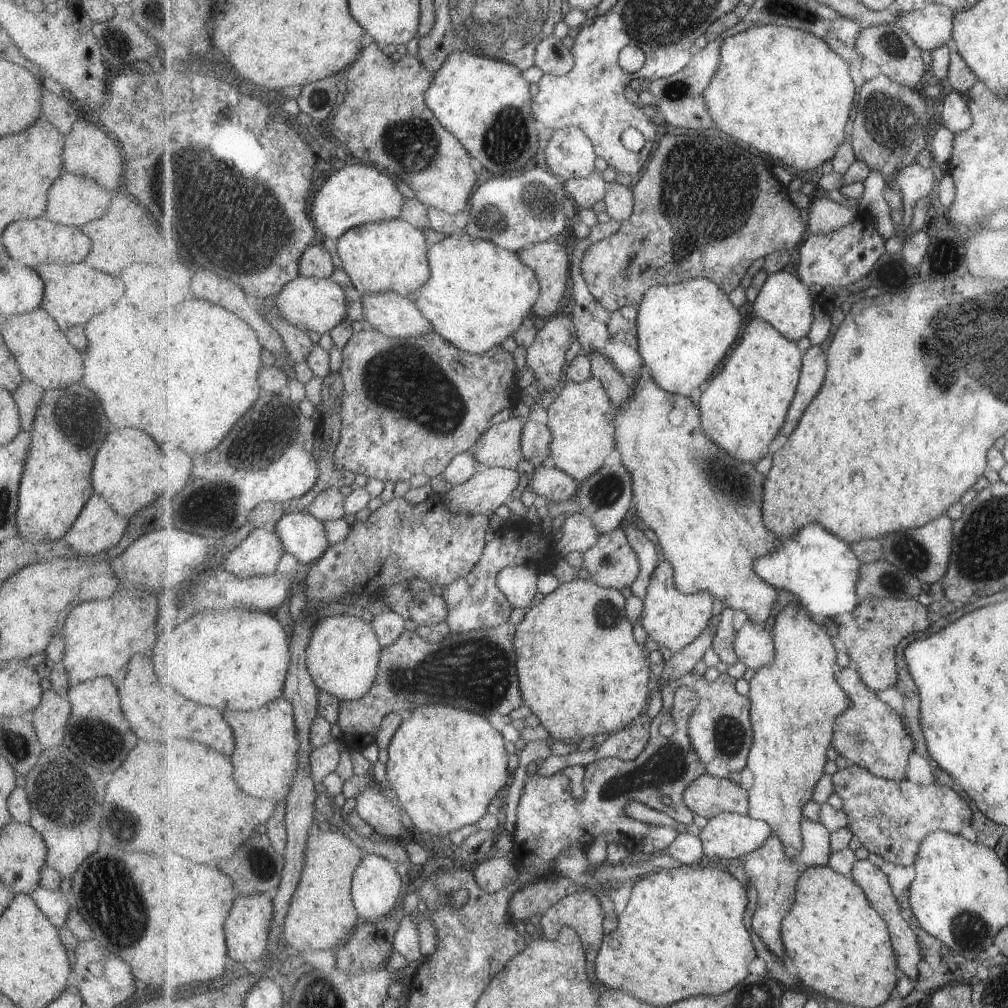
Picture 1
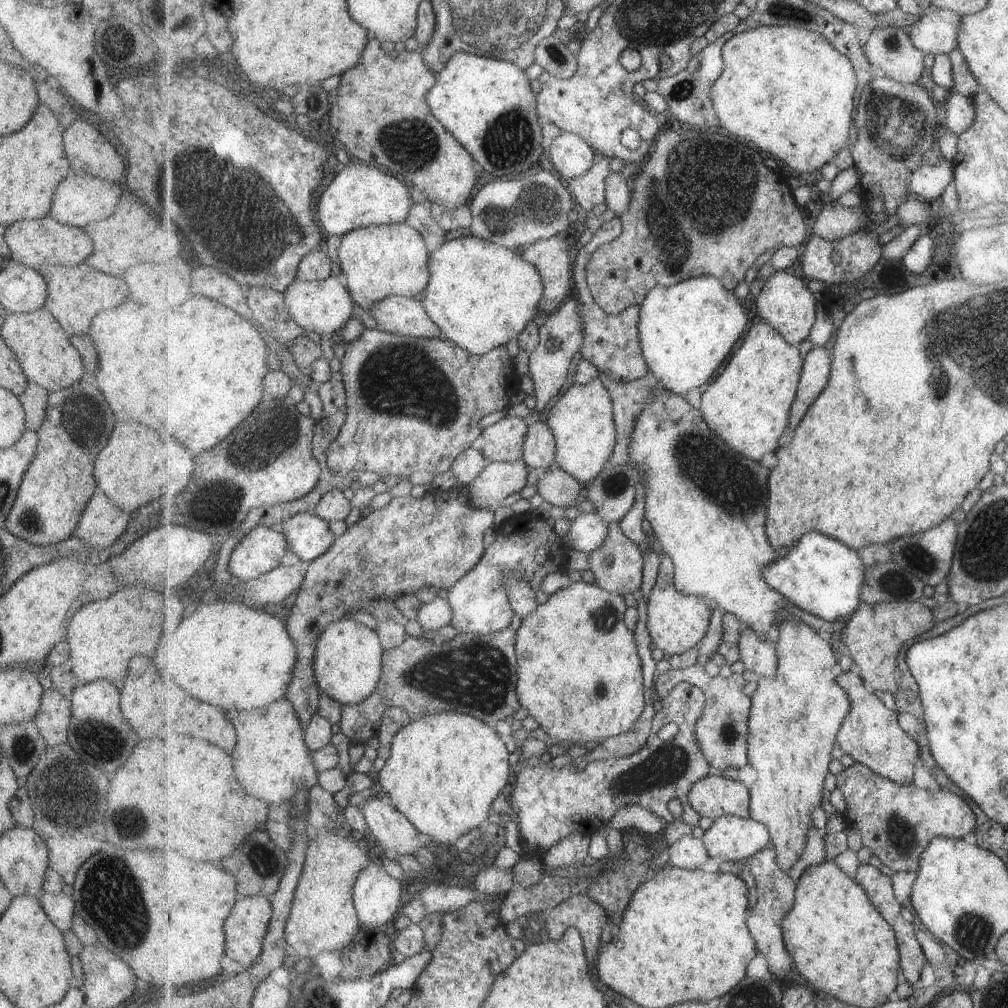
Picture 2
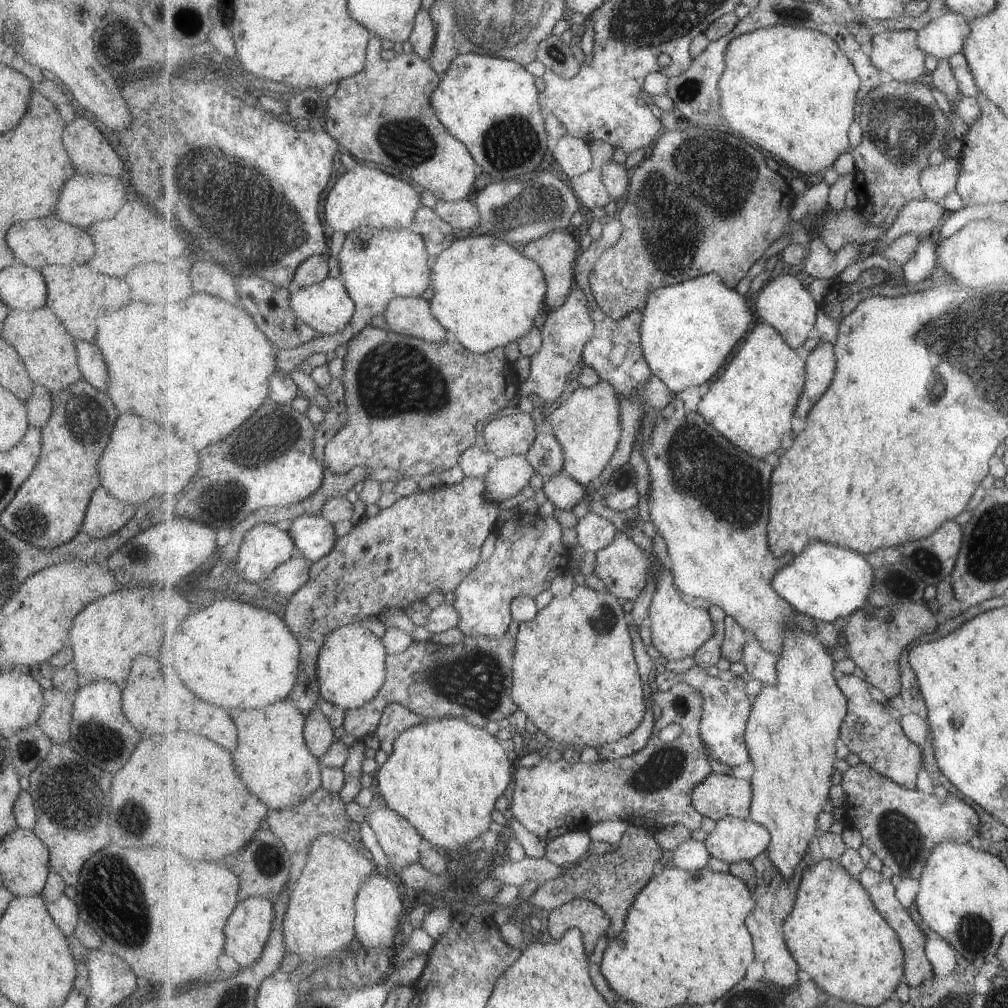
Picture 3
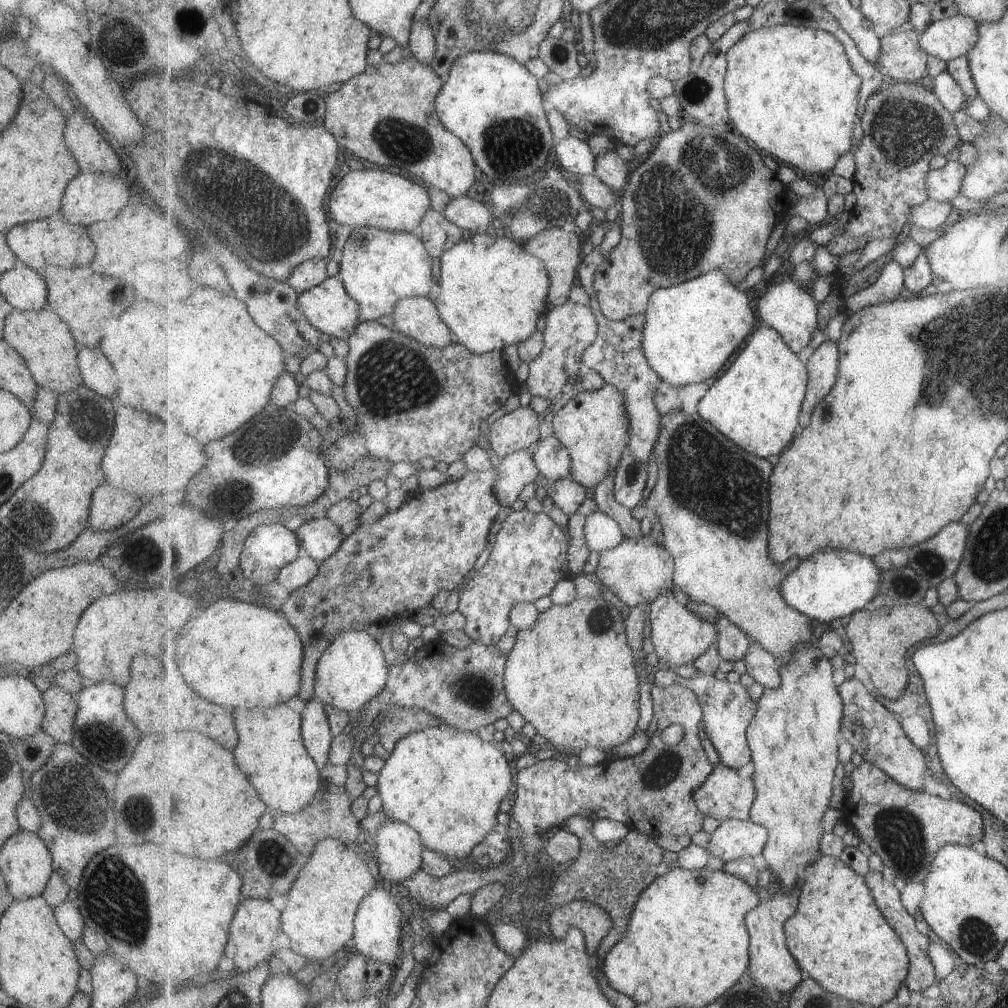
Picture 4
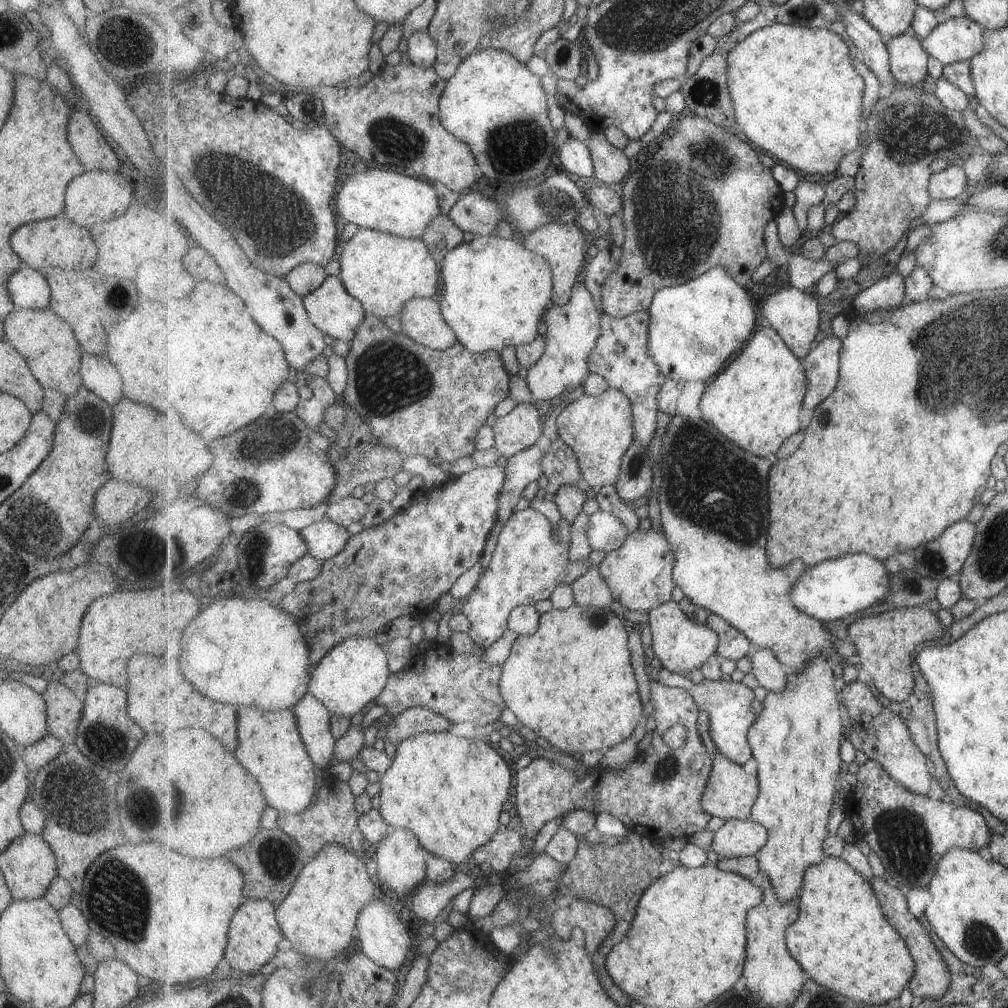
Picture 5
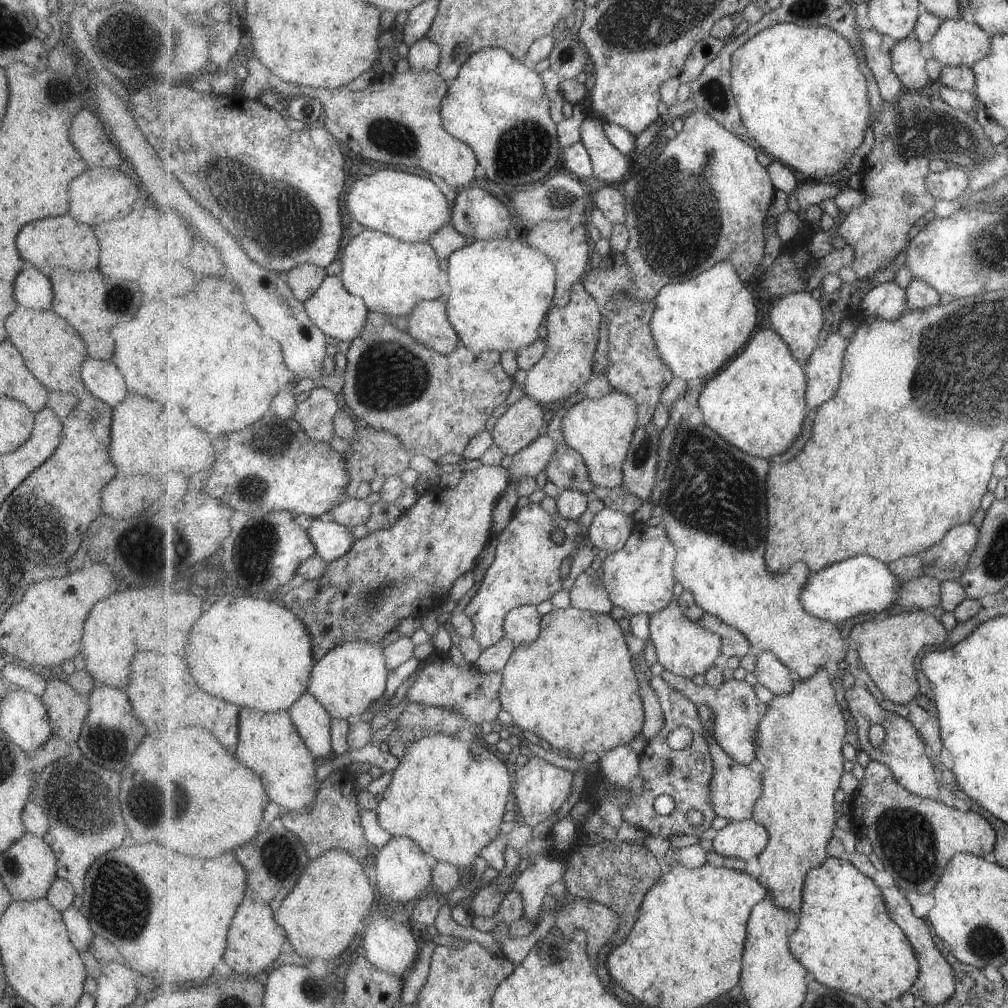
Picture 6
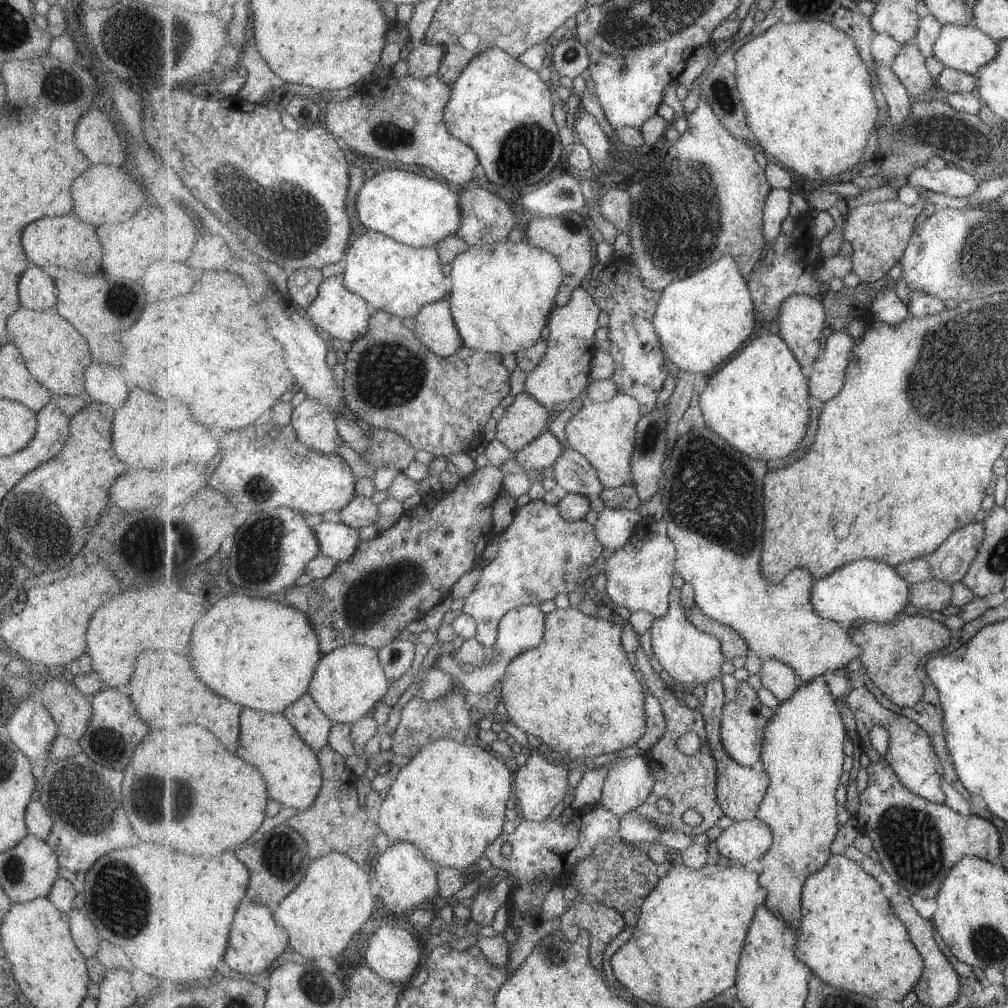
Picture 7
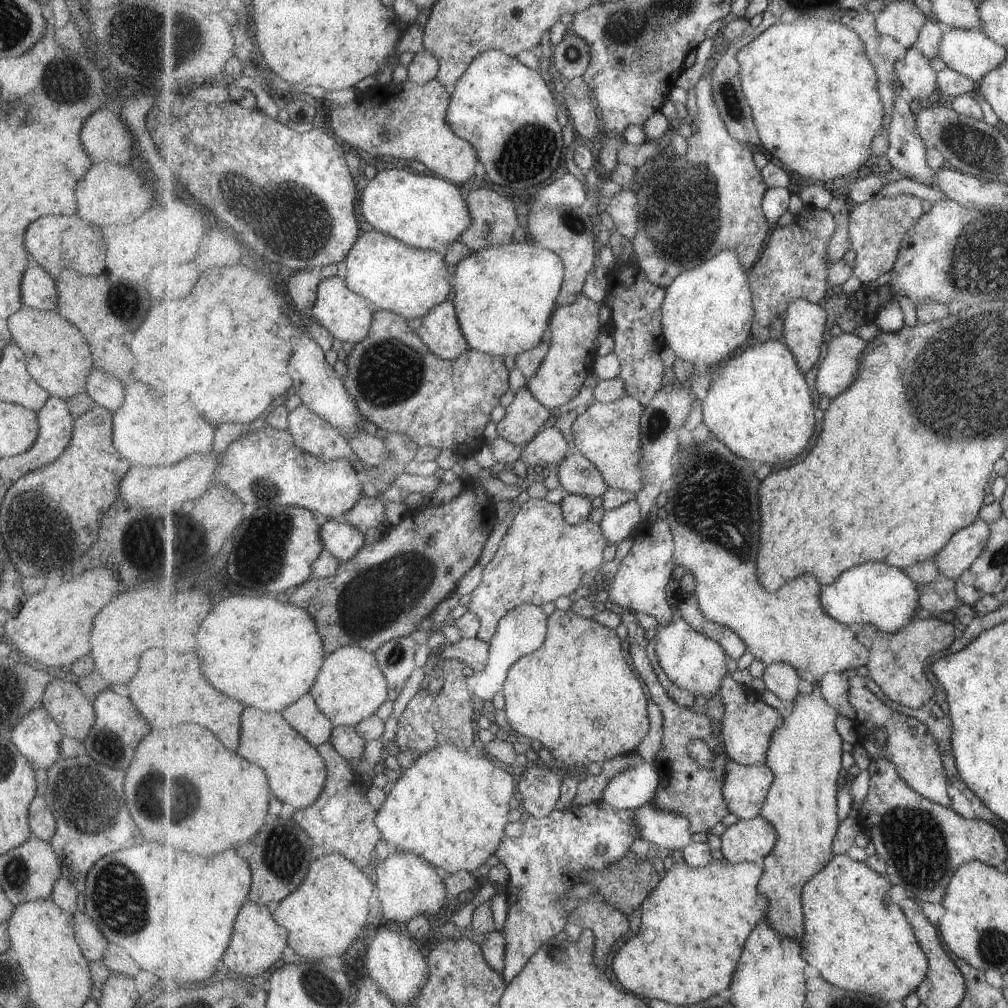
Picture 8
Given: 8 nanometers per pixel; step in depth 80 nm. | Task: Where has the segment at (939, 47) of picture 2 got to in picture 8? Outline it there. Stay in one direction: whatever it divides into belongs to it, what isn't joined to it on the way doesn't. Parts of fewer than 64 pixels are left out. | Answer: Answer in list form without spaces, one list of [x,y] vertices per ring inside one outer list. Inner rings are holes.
[[[946,27],[939,58],[948,68],[977,84],[987,72],[1003,63],[1006,49],[980,31]]]

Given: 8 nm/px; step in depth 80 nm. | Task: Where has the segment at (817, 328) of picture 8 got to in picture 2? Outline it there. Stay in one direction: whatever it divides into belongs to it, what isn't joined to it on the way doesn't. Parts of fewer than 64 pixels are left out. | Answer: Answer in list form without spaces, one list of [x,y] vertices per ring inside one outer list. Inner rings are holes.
[[[784,269],[775,271],[764,283],[757,297],[757,314],[771,323],[792,345],[799,345],[809,339],[818,315],[818,303],[814,292],[807,288],[806,280],[793,276]]]

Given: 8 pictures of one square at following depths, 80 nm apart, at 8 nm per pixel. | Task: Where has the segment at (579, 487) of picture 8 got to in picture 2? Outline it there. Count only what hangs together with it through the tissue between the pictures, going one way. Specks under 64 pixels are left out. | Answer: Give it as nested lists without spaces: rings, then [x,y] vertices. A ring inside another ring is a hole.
[[[537,421],[530,426],[526,442],[524,444],[524,456],[522,459],[529,465],[544,473],[553,468],[556,463],[556,438],[547,422]]]

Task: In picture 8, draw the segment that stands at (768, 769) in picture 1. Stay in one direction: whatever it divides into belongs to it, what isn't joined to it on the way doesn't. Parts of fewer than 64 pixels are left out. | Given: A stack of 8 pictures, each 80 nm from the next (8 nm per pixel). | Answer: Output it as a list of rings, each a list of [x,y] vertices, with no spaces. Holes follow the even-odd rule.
[[[815,685],[810,694],[800,694],[795,703],[789,705],[791,713],[785,718],[785,724],[775,728],[771,738],[770,752],[767,752],[766,763],[775,774],[775,781],[767,796],[766,803],[760,816],[769,820],[775,826],[778,833],[778,844],[766,857],[763,864],[763,879],[758,890],[767,896],[769,910],[767,917],[775,930],[788,938],[797,938],[800,942],[806,932],[806,917],[802,904],[803,890],[810,883],[811,878],[822,872],[827,864],[834,860],[834,843],[838,829],[840,828],[839,816],[837,816],[837,780],[841,774],[841,758],[843,758],[843,738],[837,732],[837,710],[825,700],[822,694],[822,686]]]

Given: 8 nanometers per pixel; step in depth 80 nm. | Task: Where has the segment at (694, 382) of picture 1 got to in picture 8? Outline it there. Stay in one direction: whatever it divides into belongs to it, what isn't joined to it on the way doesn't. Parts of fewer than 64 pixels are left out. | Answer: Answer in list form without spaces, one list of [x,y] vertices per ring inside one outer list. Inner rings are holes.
[[[723,250],[715,258],[698,268],[686,271],[666,289],[666,298],[661,308],[661,324],[666,345],[677,358],[685,360],[694,368],[709,368],[725,361],[735,350],[750,342],[752,337],[751,326],[755,320],[753,296],[749,286],[749,272],[743,268],[737,252]]]

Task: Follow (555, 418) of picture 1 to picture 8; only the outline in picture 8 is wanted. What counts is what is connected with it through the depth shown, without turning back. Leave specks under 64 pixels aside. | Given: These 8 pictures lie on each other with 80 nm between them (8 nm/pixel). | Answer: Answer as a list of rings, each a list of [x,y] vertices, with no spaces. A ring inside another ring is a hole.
[[[629,394],[611,403],[592,402],[572,425],[574,451],[587,456],[610,487],[638,494],[643,488],[642,417],[645,407]]]

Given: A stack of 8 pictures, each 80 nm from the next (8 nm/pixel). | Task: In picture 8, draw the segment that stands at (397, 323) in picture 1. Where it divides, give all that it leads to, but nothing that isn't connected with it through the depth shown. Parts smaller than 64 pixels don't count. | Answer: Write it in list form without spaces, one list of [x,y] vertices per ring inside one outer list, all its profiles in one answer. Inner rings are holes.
[[[446,301],[431,308],[431,311],[423,316],[419,334],[427,347],[443,359],[456,360],[470,350],[465,334],[459,326],[453,301]]]

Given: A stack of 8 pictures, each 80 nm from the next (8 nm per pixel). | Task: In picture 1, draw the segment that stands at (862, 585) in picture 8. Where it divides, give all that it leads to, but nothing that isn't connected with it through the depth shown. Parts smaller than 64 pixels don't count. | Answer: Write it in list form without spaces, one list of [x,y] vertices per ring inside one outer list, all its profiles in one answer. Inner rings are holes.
[[[811,523],[797,535],[784,540],[784,544],[772,553],[760,557],[755,568],[771,586],[791,593],[816,618],[834,620],[843,613],[851,613],[858,607],[858,582],[862,563],[852,546],[822,524]]]

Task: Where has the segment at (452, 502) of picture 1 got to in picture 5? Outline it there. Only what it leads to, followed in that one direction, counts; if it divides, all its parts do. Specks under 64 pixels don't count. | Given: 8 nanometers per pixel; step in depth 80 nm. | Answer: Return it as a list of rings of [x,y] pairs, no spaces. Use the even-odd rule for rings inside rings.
[[[534,444],[512,457],[508,457],[506,484],[499,492],[499,516],[497,521],[506,523],[513,513],[515,504],[521,500],[523,491],[529,484],[539,480],[544,474],[542,458],[546,450]]]

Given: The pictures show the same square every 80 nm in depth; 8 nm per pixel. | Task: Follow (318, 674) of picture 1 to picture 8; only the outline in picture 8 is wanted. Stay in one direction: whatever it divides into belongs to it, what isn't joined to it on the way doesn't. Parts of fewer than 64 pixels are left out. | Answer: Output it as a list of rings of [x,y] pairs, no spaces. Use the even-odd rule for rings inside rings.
[[[346,645],[328,654],[310,693],[334,726],[356,728],[359,722],[377,714],[379,708],[387,702],[389,689],[375,654],[359,646]]]

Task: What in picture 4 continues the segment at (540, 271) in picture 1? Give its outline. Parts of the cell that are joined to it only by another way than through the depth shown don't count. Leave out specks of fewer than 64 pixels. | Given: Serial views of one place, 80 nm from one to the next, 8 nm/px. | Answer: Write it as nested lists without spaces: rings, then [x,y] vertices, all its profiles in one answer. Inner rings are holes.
[[[553,227],[542,230],[528,240],[524,247],[528,253],[545,261],[550,272],[550,307],[558,307],[570,299],[573,282],[577,276],[577,262],[581,264],[581,237],[580,232],[572,227]]]

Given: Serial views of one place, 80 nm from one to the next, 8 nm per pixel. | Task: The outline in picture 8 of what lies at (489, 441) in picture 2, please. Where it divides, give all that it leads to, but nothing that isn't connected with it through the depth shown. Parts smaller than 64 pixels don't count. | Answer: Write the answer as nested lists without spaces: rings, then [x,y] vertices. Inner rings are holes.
[[[524,385],[515,395],[514,402],[506,408],[506,415],[498,422],[498,436],[525,447],[539,435],[553,412]]]

